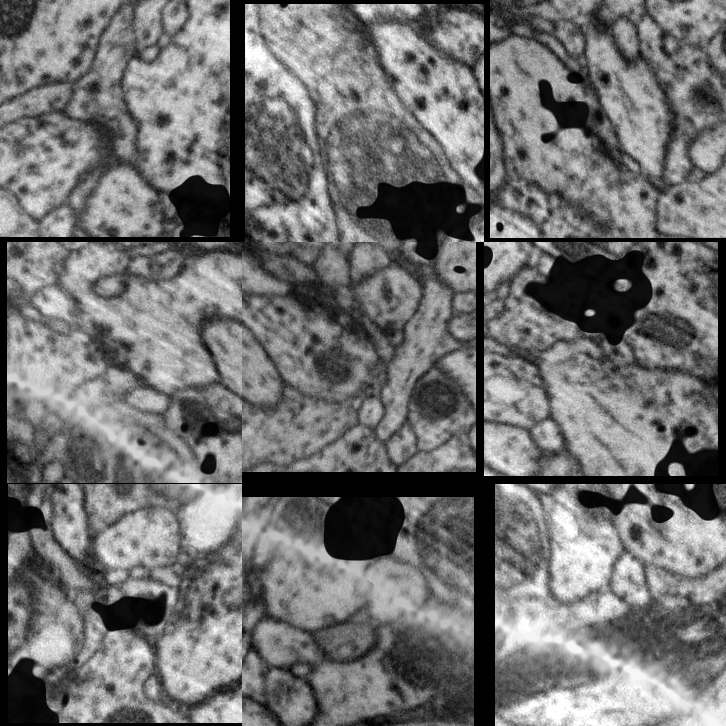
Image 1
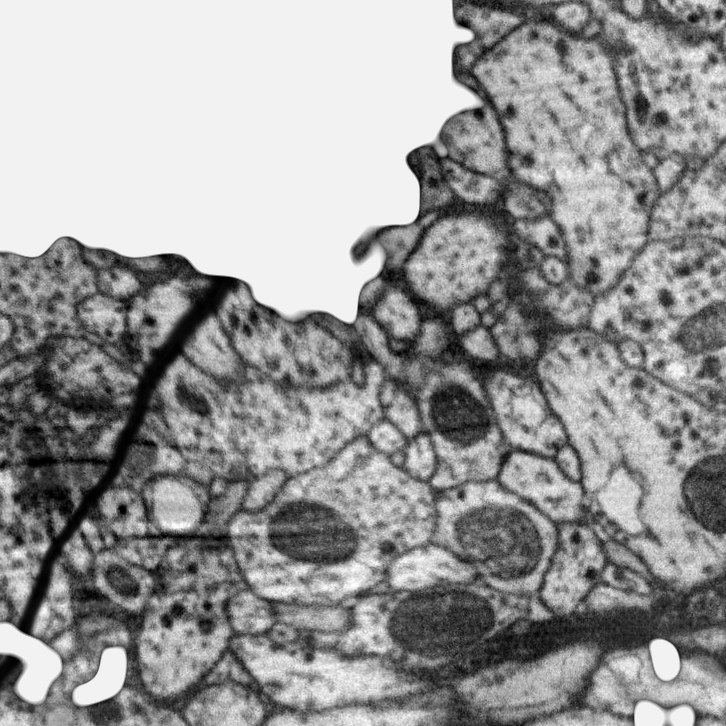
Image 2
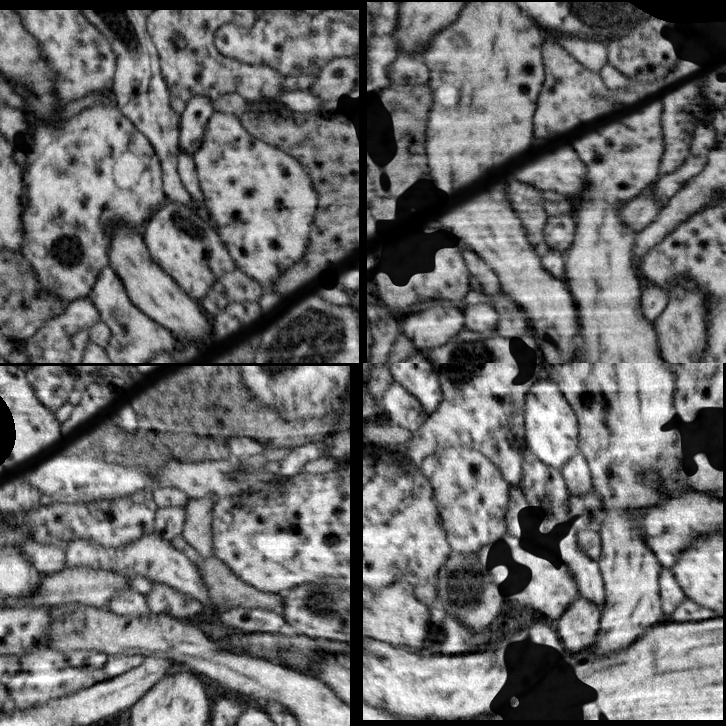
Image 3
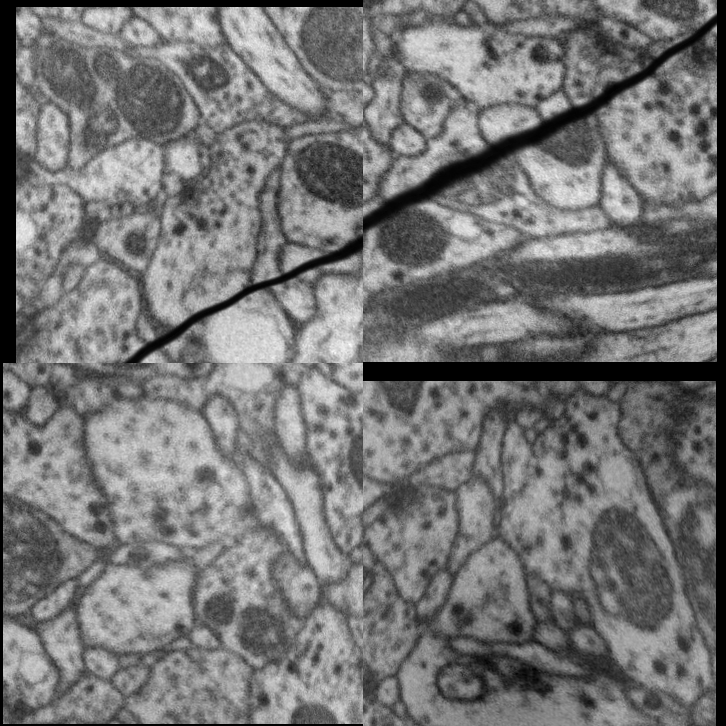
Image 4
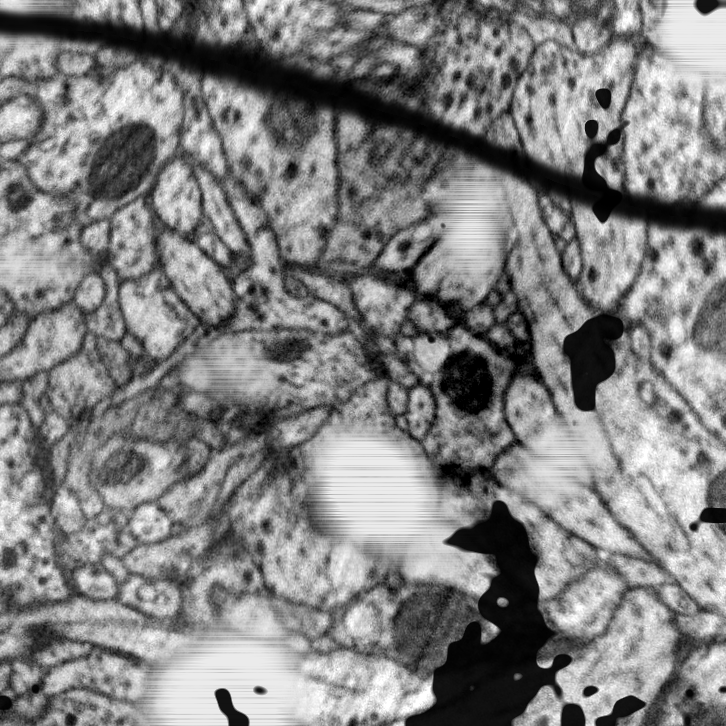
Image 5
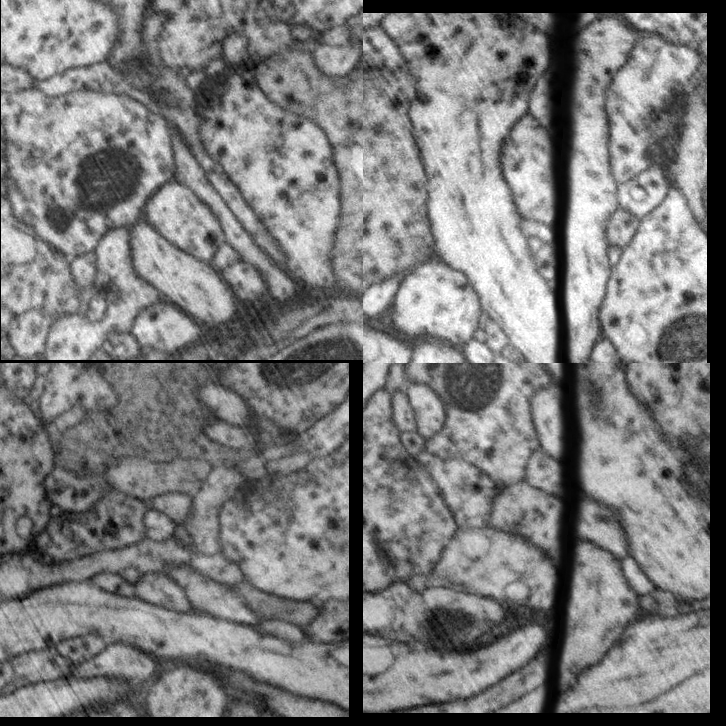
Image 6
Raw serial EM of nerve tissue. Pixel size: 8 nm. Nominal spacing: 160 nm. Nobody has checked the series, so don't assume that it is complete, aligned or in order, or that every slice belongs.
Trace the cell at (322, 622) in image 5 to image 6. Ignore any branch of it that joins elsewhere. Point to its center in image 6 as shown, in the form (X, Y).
(269, 606)

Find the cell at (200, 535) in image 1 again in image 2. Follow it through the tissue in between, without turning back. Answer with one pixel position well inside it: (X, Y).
(175, 506)

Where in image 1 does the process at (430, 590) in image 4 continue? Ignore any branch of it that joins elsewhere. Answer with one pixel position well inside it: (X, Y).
(59, 227)

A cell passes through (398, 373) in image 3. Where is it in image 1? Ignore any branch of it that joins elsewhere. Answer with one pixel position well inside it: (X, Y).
(404, 445)

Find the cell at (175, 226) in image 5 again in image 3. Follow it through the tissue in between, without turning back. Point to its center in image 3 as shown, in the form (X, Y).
(195, 254)

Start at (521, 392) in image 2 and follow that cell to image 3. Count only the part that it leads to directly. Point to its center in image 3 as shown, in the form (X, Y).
(551, 432)

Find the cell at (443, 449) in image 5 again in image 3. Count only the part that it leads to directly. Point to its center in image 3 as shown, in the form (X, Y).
(483, 379)

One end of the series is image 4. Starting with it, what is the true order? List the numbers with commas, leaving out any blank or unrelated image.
4, 1, 2, 5, 6, 3

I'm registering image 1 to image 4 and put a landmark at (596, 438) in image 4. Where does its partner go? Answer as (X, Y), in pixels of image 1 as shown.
(223, 37)

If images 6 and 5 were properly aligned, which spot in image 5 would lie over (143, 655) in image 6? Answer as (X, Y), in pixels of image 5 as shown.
(150, 667)

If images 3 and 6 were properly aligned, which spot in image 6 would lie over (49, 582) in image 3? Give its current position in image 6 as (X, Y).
(56, 583)

